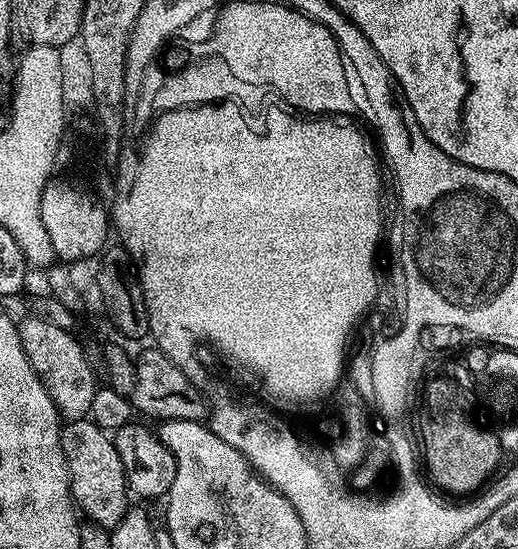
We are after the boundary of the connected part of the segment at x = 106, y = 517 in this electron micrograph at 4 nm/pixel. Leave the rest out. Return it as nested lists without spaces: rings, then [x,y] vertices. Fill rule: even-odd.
[[[82,419],[70,421],[62,428],[61,442],[69,468],[69,490],[73,492],[76,508],[82,514],[89,513],[85,515],[88,515],[103,528],[112,531],[119,523],[119,519],[123,519],[125,510],[131,505],[131,501],[129,501],[131,499],[130,488],[126,484],[124,465],[121,462],[119,451],[116,449],[114,438],[106,430],[96,425],[92,419]]]

